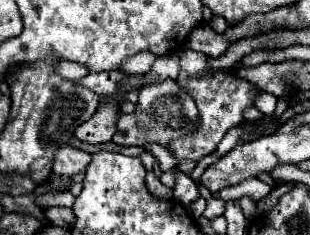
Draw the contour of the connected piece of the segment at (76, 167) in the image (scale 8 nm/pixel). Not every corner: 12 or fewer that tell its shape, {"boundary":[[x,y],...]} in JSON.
{"boundary":[[66,143],[56,151],[54,173],[76,175],[90,153]]}

